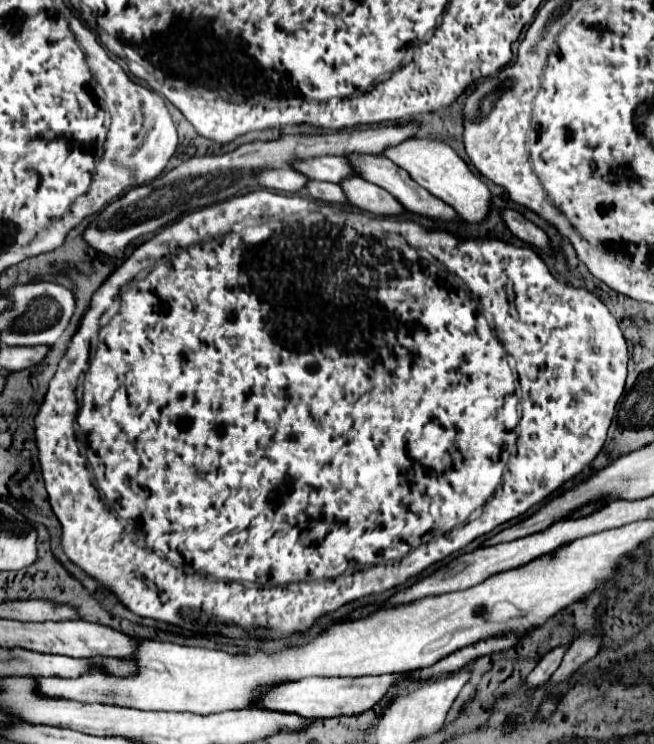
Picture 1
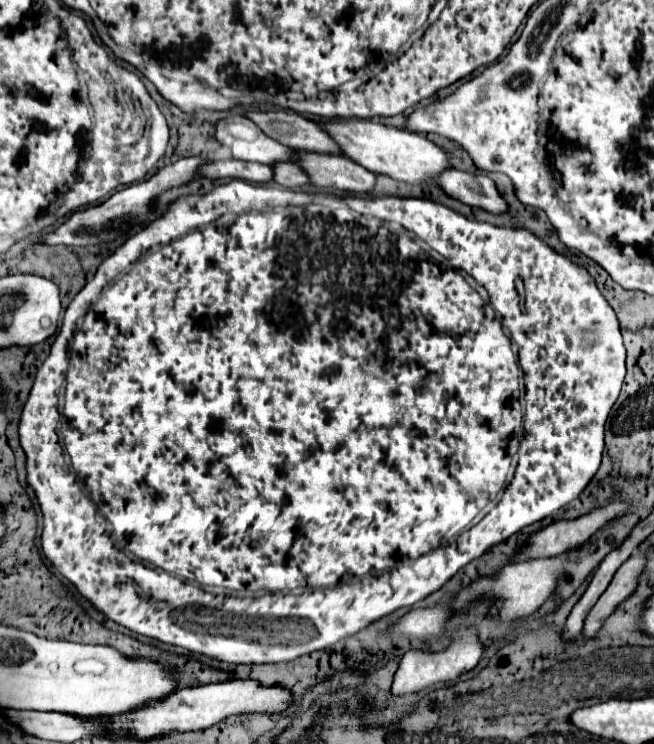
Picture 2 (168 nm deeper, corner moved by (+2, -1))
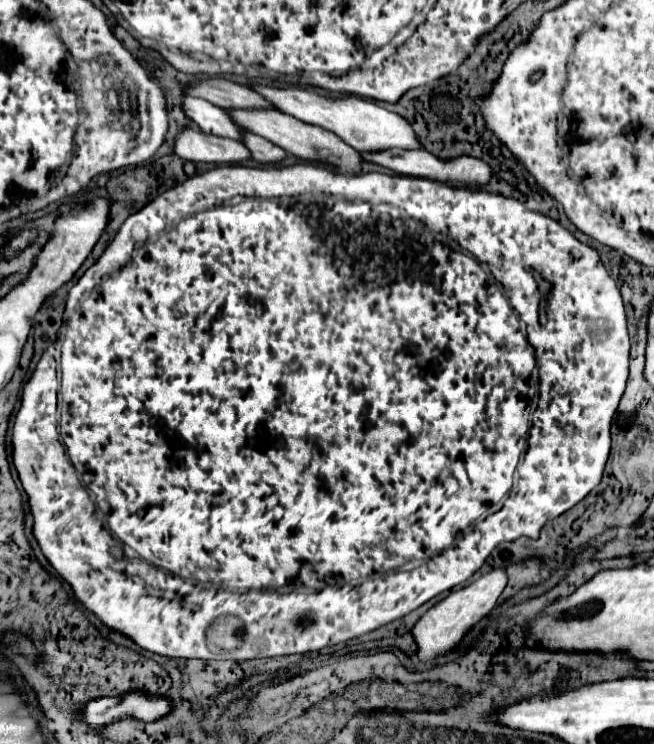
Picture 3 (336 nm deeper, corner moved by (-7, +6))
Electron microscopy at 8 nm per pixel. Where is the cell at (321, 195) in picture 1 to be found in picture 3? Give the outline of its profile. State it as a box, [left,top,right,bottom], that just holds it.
[244,132,284,164]

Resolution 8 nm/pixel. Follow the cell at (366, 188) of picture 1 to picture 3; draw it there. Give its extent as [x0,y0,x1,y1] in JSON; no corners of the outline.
[228,110,362,172]

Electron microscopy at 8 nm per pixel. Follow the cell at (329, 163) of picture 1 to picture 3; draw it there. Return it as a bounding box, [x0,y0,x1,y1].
[182,96,242,140]

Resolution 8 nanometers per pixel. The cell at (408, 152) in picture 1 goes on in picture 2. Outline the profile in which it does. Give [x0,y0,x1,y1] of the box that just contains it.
[321,119,451,187]

